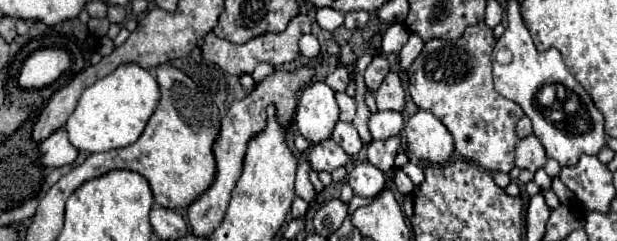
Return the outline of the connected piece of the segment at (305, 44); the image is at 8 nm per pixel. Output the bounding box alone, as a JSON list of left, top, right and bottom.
[299,35,319,59]

